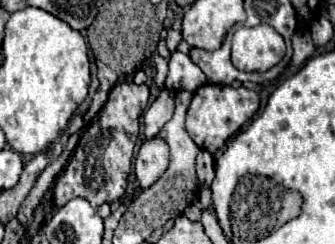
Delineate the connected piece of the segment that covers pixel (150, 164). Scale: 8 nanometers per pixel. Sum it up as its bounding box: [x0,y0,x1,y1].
[134,136,168,190]

